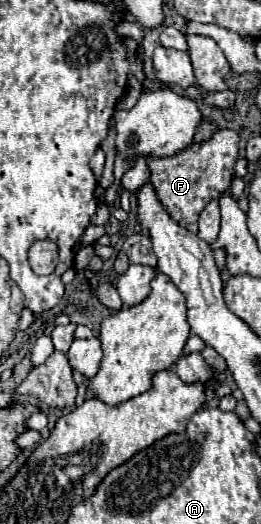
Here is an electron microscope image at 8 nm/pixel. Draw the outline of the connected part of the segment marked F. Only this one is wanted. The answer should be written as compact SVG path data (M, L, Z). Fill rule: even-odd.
M220 129L220 133L212 133L208 141L192 143L172 157L146 157L150 181L158 193L158 199L170 217L190 233L198 233L198 217L202 209L230 187L234 179L238 141L240 139L236 137L236 131Z

